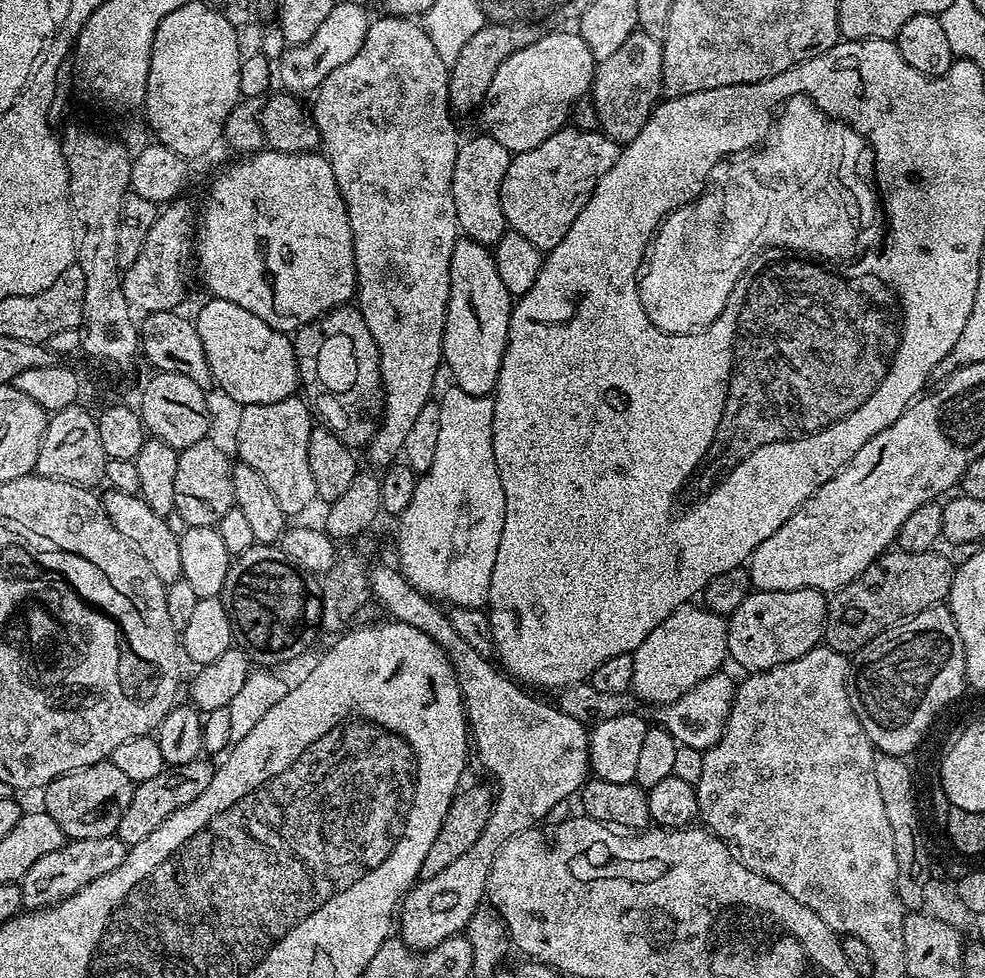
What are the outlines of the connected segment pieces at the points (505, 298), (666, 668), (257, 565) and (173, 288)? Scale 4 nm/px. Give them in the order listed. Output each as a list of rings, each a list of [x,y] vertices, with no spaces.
[[[467,238],[457,239],[454,254],[450,254],[450,298],[444,327],[443,359],[446,368],[448,364],[453,378],[456,379],[453,380],[455,387],[475,396],[488,396],[495,389],[504,351],[508,345],[508,327],[513,303],[514,298],[508,293],[506,286],[502,286],[493,249],[487,244],[479,244]]]
[[[696,602],[683,604],[666,622],[662,622],[638,646],[634,653],[634,682],[631,691],[637,697],[663,706],[672,704],[686,690],[721,671],[729,659],[728,621]]]
[[[258,544],[246,554],[235,557],[226,574],[222,599],[239,643],[248,653],[249,661],[260,666],[277,666],[307,653],[316,640],[320,623],[320,598],[317,589],[308,585],[309,577],[297,568],[279,546]]]
[[[184,198],[169,202],[156,213],[154,226],[150,226],[150,234],[146,234],[146,242],[142,246],[142,254],[134,258],[130,267],[123,269],[124,293],[126,302],[132,305],[137,313],[147,314],[149,312],[171,312],[181,307],[184,300],[184,291],[188,288],[188,264],[190,268],[190,253],[194,248],[194,228],[192,223],[198,220],[198,216],[192,213],[190,205]]]

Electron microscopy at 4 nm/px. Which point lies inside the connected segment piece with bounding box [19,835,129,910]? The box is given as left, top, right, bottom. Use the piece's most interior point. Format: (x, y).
(57, 876)

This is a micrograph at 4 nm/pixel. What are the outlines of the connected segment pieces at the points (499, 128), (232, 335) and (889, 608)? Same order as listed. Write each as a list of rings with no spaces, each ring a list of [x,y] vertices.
[[[579,31],[552,32],[540,36],[530,46],[510,54],[486,90],[482,113],[487,135],[493,136],[510,153],[534,150],[550,134],[569,123],[574,102],[589,95],[597,61]]]
[[[208,298],[205,301],[205,304],[200,308],[200,313],[194,316],[194,323],[198,330],[198,338],[202,338],[202,350],[206,350],[206,360],[210,362],[210,370],[212,371],[215,387],[217,389],[220,387],[230,399],[237,400],[237,405],[240,406],[282,402],[286,398],[297,395],[298,385],[300,384],[300,370],[296,366],[296,350],[293,341],[285,333],[274,330],[269,324],[262,322],[262,318],[258,318],[258,314],[250,314],[250,310],[242,310],[242,306],[234,306],[234,302],[226,302],[215,298]]]
[[[943,551],[885,552],[869,568],[862,570],[854,582],[839,592],[831,593],[823,643],[845,654],[859,652],[887,628],[893,628],[908,617],[917,616],[922,610],[947,601],[953,575],[953,564]]]

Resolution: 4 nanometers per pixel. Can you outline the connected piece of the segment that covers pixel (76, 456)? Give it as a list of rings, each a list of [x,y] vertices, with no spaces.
[[[74,403],[60,412],[51,413],[36,459],[35,475],[85,486],[95,485],[95,480],[103,477],[106,457],[102,450],[102,437],[98,435],[96,416],[80,407],[79,403]]]

